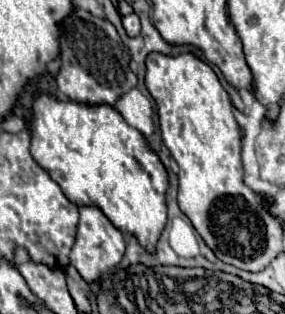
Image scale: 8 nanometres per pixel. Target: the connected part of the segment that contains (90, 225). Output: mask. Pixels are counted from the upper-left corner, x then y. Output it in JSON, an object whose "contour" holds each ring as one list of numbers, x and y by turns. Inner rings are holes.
{"contour":[[80,206,78,214,80,214,80,222,70,252,70,264,80,272,80,276,86,282,94,282,102,272,113,270,119,265,124,256,124,236,96,206]]}

